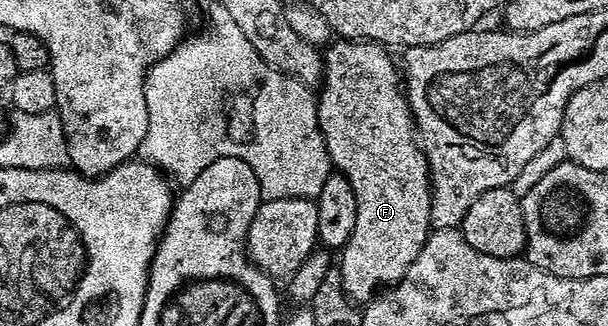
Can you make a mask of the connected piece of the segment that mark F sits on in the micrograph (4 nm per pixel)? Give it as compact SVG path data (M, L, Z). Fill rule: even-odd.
M349 39L331 40L324 53L324 76L320 82L322 94L317 94L318 125L322 128L322 138L330 156L331 166L337 172L343 173L352 183L352 191L356 191L356 231L352 231L352 239L348 239L346 246L340 250L340 268L342 270L342 286L355 303L366 303L372 295L377 294L383 287L393 287L404 279L408 267L420 255L424 243L430 237L432 226L430 223L430 165L426 161L426 150L420 144L418 131L414 123L414 116L410 110L410 101L406 98L404 77L400 72L400 65L390 58L391 50L385 45L378 45L375 41L351 41Z

